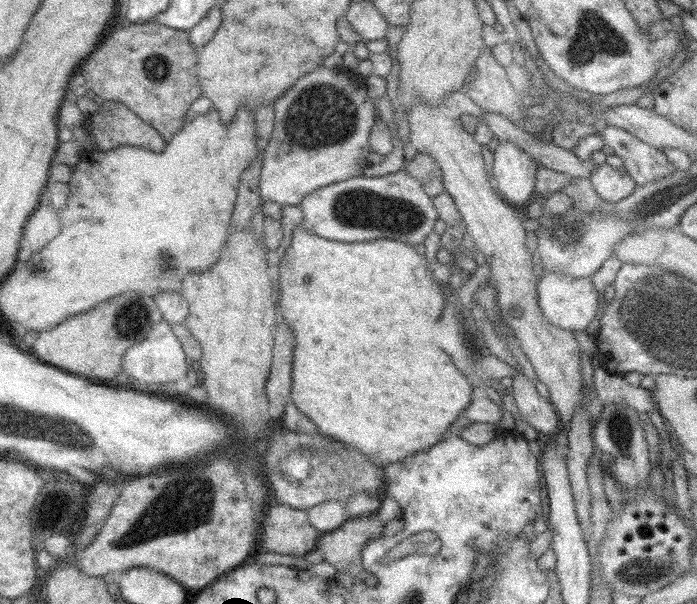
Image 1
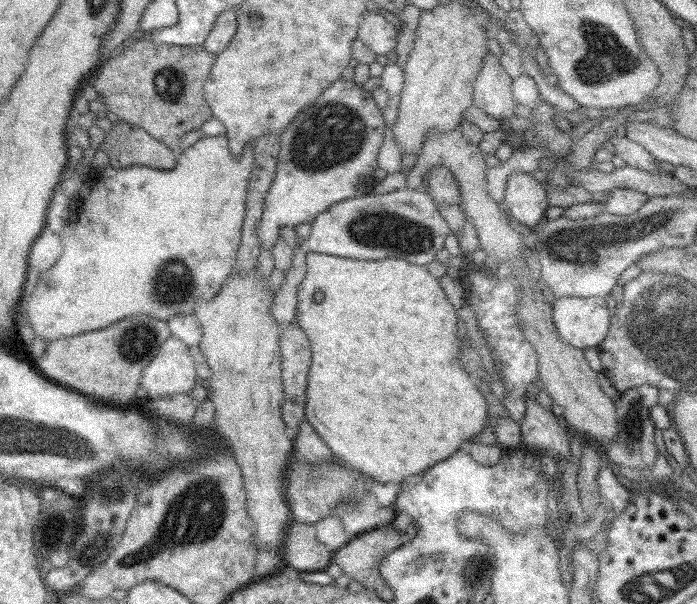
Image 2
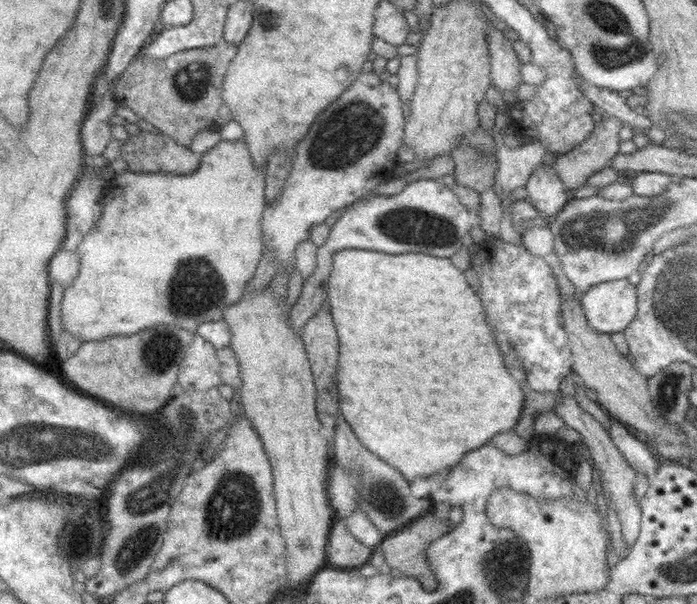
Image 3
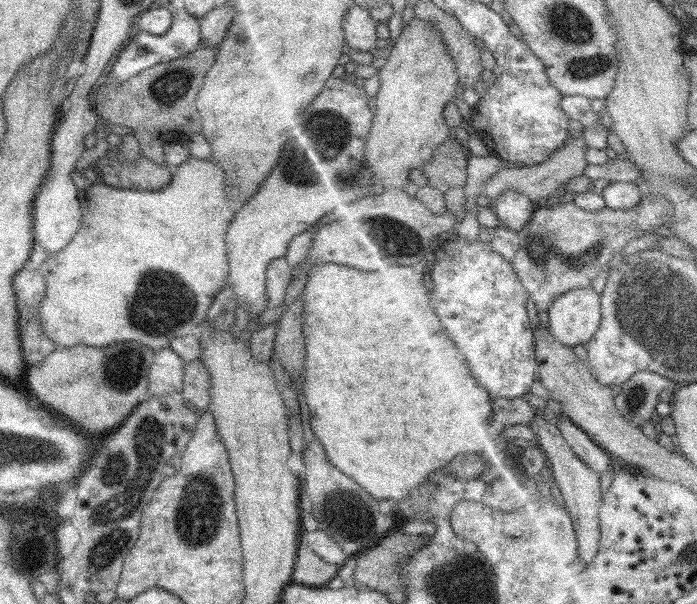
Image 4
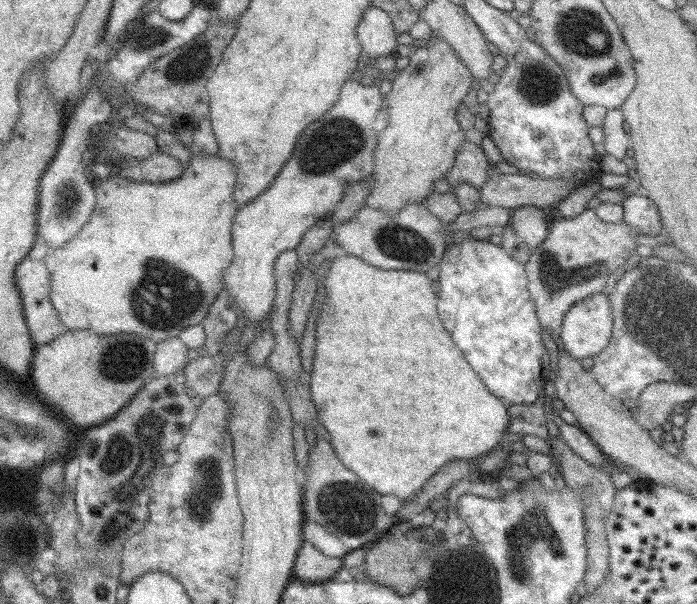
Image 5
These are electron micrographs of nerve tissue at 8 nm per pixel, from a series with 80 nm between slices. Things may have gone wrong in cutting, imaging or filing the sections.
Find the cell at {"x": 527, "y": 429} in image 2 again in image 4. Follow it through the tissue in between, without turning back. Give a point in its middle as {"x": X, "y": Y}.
{"x": 580, "y": 488}

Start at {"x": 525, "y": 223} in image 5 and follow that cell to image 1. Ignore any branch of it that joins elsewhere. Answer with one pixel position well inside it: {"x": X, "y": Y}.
{"x": 515, "y": 171}

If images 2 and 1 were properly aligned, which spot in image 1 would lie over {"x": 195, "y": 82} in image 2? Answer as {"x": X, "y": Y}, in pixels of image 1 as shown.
{"x": 186, "y": 66}

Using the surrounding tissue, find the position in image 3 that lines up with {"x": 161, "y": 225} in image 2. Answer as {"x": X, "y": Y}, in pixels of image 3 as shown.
{"x": 183, "y": 226}

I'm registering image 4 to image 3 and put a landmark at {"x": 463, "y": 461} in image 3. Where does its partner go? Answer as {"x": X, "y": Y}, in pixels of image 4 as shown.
{"x": 428, "y": 478}

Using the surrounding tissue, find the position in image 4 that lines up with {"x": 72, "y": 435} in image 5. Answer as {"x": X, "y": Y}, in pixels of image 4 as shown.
{"x": 69, "y": 450}

